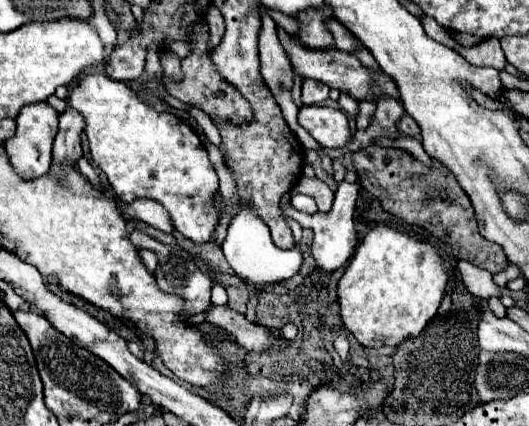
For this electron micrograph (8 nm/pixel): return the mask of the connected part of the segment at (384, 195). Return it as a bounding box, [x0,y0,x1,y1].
[353,144,507,274]

